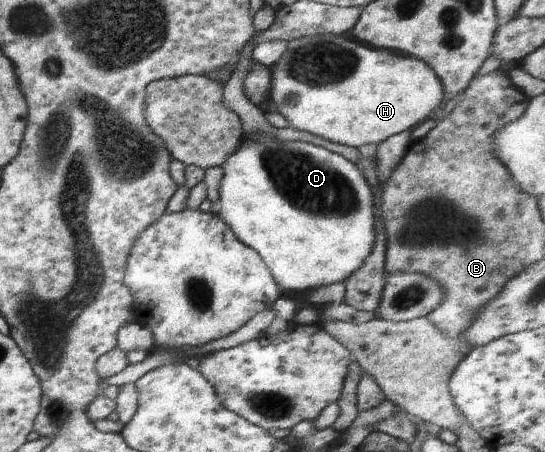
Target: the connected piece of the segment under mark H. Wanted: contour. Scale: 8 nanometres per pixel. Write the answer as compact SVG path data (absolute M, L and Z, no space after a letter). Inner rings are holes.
M316 34L289 41L270 74L270 99L278 105L279 113L289 121L290 127L356 148L366 143L379 144L390 136L413 130L440 112L447 99L441 79L426 62L404 53L369 46L349 34Z

